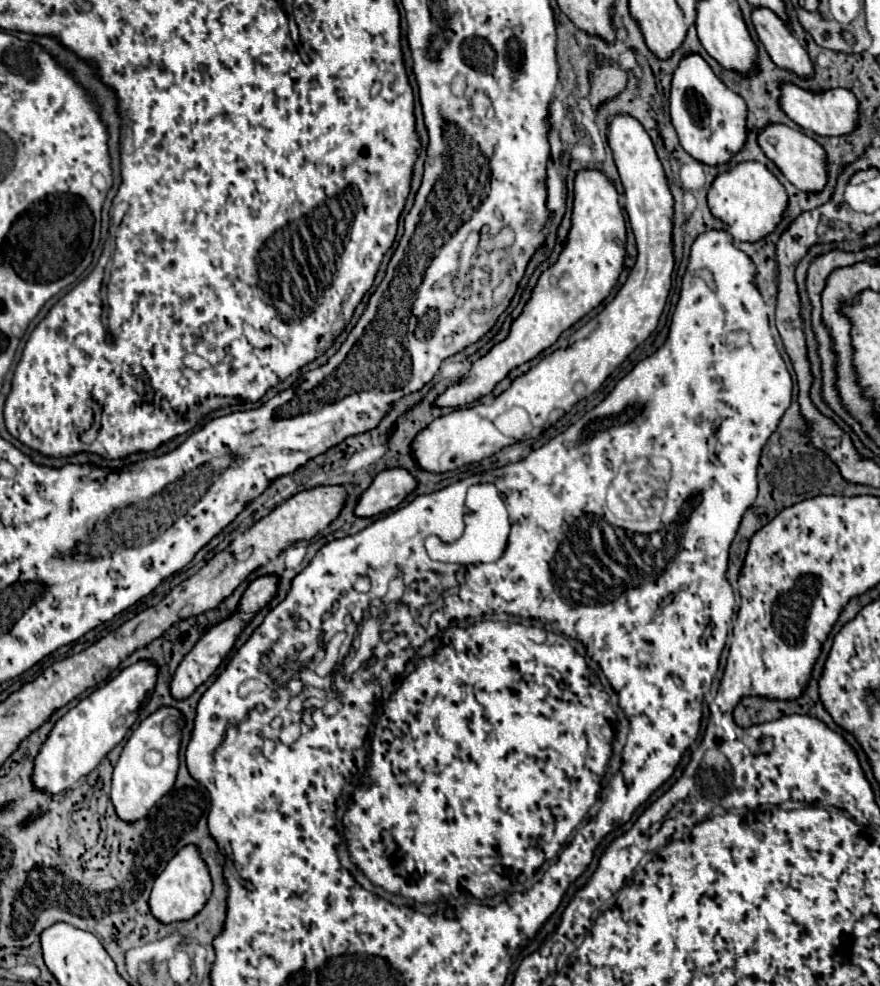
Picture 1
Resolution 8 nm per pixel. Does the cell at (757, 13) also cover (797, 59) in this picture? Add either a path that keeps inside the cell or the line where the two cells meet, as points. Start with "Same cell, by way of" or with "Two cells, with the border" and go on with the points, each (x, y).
Same cell, by way of (775, 33)

